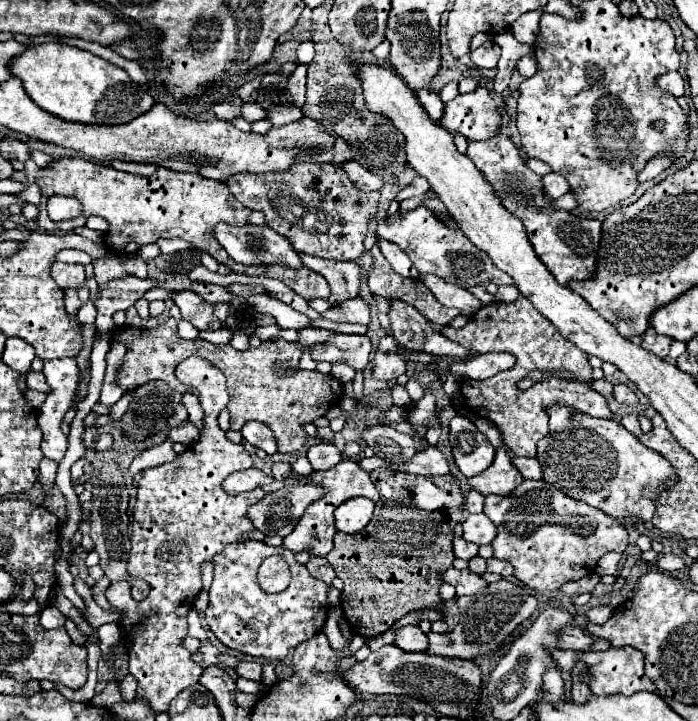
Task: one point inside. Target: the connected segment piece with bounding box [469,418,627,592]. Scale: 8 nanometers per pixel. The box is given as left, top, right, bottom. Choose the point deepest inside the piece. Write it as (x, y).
(549, 538)

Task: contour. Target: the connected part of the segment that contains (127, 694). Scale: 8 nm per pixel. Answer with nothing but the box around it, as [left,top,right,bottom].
[119,673,137,702]

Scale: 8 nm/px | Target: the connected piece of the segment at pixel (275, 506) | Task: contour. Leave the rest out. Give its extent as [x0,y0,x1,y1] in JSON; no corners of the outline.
[249,484,325,536]

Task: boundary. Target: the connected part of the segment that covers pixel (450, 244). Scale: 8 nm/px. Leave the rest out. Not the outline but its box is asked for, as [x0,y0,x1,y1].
[377,206,513,288]

